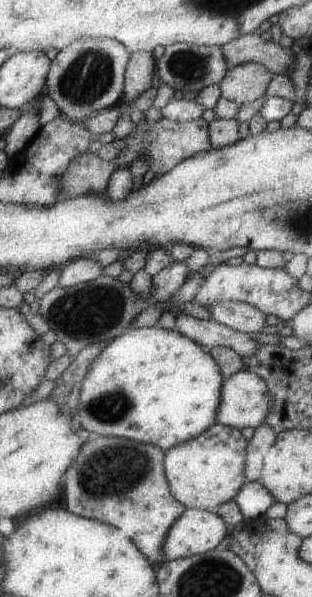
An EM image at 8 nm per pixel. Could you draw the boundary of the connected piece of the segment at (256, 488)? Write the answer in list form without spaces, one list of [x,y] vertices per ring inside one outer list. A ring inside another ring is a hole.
[[[249,481],[240,487],[233,498],[240,508],[246,521],[256,520],[276,502],[272,493],[261,483],[261,481]]]

